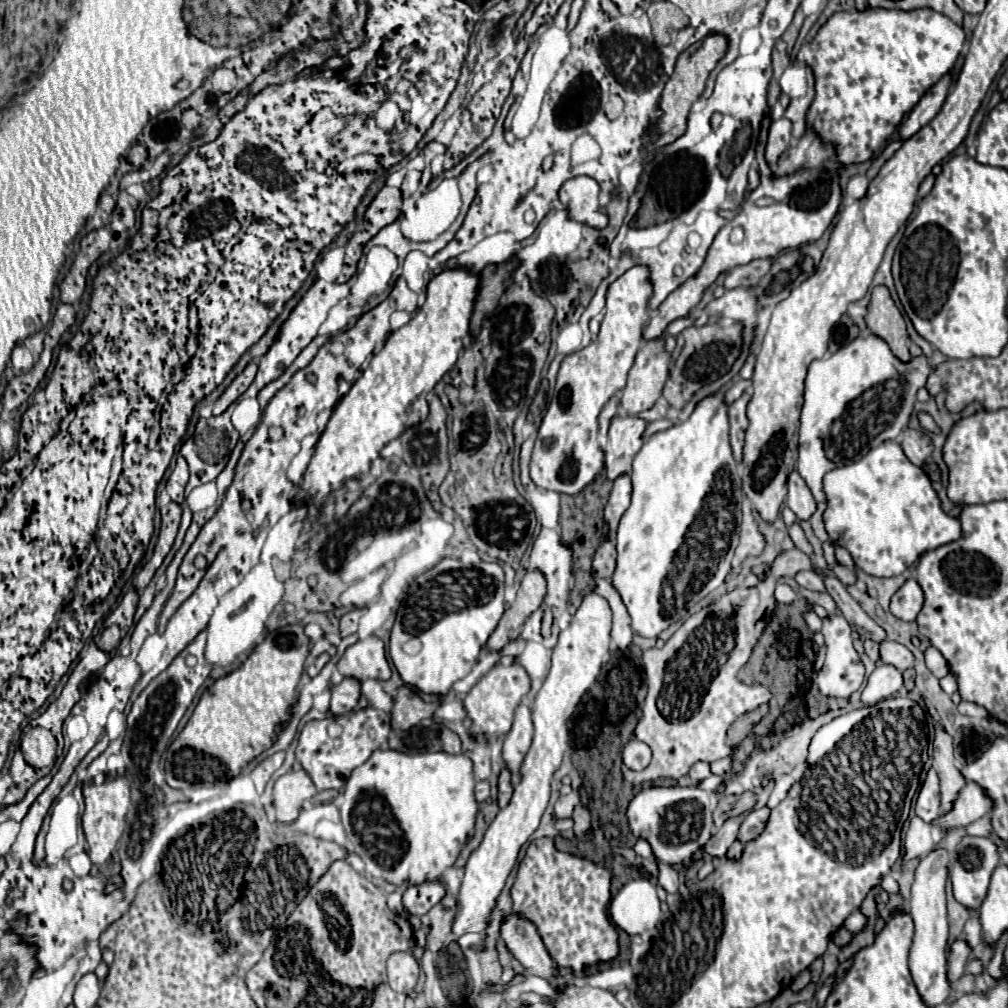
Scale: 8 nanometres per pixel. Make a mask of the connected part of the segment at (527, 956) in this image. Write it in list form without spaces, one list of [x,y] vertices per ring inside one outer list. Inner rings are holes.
[[[516,912],[508,914],[500,924],[500,938],[504,940],[508,952],[522,962],[528,974],[548,978],[556,986],[554,966],[548,956],[548,950],[546,946],[542,946],[542,938],[528,918]]]

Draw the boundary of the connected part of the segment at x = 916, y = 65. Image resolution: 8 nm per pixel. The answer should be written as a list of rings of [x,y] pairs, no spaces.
[[[866,8],[854,12],[834,12],[818,30],[812,42],[806,42],[796,60],[812,68],[814,100],[806,112],[806,124],[818,138],[834,148],[836,162],[842,166],[866,162],[878,152],[884,142],[896,132],[900,122],[918,100],[954,66],[966,42],[962,26],[932,8],[918,10],[886,10]]]

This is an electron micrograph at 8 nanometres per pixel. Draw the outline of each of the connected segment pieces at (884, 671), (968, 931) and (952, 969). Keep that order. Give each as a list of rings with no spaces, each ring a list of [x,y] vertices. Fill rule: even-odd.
[[[878,666],[866,682],[866,688],[862,690],[860,700],[864,706],[874,706],[880,700],[890,698],[902,688],[902,672],[894,670],[894,666]]]
[[[970,918],[964,926],[964,940],[970,944],[970,946],[976,946],[978,942],[982,942],[982,936],[978,934],[980,932],[980,926],[978,926],[978,918]]]
[[[956,940],[950,946],[950,958],[948,958],[948,982],[958,980],[966,972],[966,962],[970,958],[970,948],[964,940]]]

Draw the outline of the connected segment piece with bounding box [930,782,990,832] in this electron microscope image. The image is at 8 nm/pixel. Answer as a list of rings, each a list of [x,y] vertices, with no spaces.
[[[966,782],[966,786],[958,792],[956,800],[952,802],[950,812],[938,816],[930,824],[942,832],[948,832],[956,826],[968,826],[970,822],[986,816],[990,812],[990,798],[982,794],[980,786],[974,786],[974,782]]]

